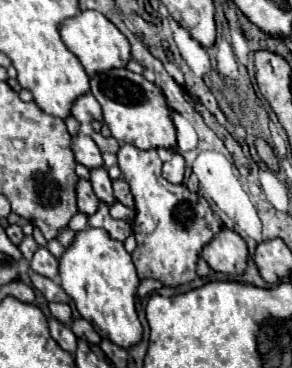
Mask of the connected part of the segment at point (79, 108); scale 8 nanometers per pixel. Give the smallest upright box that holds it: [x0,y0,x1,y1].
[74,94,104,122]

